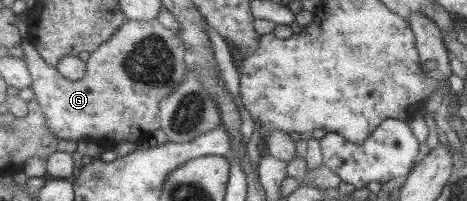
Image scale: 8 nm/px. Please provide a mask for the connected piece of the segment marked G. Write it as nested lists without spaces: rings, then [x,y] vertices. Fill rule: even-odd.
[[[129,19],[115,36],[90,54],[87,60],[87,74],[82,80],[68,80],[58,68],[48,65],[37,45],[32,44],[29,37],[23,39],[22,47],[25,49],[25,59],[32,74],[32,88],[47,116],[53,135],[59,136],[61,140],[110,138],[134,143],[149,138],[151,132],[162,128],[161,102],[185,81],[191,63],[181,36],[177,35],[177,31],[162,26],[157,19],[150,22]]]

